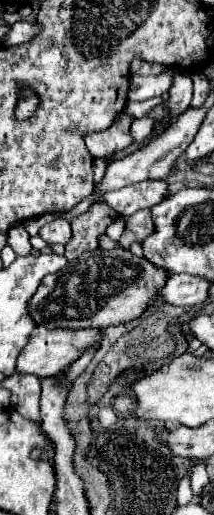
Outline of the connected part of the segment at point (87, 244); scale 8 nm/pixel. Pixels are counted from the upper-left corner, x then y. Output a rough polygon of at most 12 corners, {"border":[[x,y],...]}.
{"border":[[96,203],[72,219],[64,257],[72,261],[98,247],[98,237],[118,213]]}

